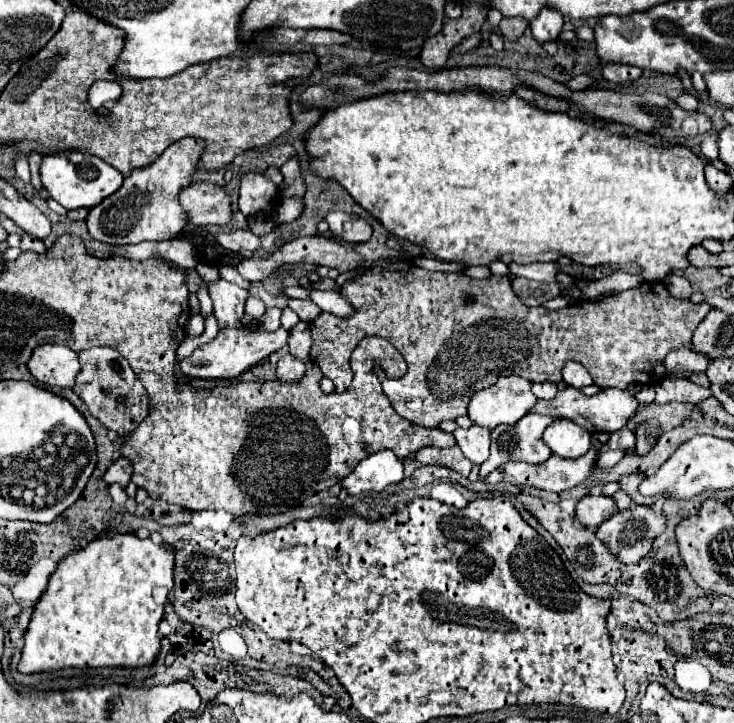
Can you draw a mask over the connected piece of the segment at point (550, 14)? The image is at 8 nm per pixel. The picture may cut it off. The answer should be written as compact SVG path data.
M543 9L533 21L531 21L531 33L537 43L555 41L563 27L563 15L551 9Z

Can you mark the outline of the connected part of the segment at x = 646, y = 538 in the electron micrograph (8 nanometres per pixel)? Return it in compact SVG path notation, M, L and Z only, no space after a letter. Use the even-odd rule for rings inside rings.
M637 505L635 509L625 509L625 511L615 513L613 517L609 517L603 525L599 525L595 535L597 535L597 539L607 543L607 547L615 559L619 559L625 565L631 565L631 563L639 563L639 559L643 559L649 553L653 539L659 533L663 533L663 529L665 529L663 513L655 515L647 505Z

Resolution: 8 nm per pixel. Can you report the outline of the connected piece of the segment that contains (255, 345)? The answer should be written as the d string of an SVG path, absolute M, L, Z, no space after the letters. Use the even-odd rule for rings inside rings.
M259 327L225 329L225 331L219 331L219 335L211 343L201 345L197 351L193 351L191 357L183 359L179 367L183 375L195 377L195 379L233 379L233 377L239 377L243 371L251 369L253 365L257 365L259 361L267 359L271 353L279 351L283 345L287 345L287 339L289 339L289 331L285 331L283 327L273 333L263 331Z

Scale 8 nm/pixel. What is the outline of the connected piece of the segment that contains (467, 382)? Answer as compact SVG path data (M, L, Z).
M409 267L407 271L383 271L371 269L361 277L345 283L341 287L343 297L353 303L355 311L351 317L343 319L333 313L321 313L311 323L311 359L321 367L323 375L335 383L335 391L343 393L351 385L351 367L349 357L357 343L365 335L379 335L387 339L393 347L399 349L407 361L407 373L401 379L388 378L379 365L375 373L381 379L383 392L393 409L415 425L437 427L441 419L455 421L461 415L467 415L469 397L475 391L491 387L501 375L519 375L531 383L543 381L561 381L561 369L567 361L581 363L587 367L593 383L601 389L619 387L627 389L631 383L651 383L665 377L663 357L671 349L691 347L691 335L697 329L699 321L711 311L707 303L691 303L687 299L675 299L669 295L663 283L641 283L635 289L621 291L617 295L603 297L601 301L581 301L573 307L549 311L545 307L527 307L513 293L507 277L491 279L469 279L461 273L435 273L421 267Z

